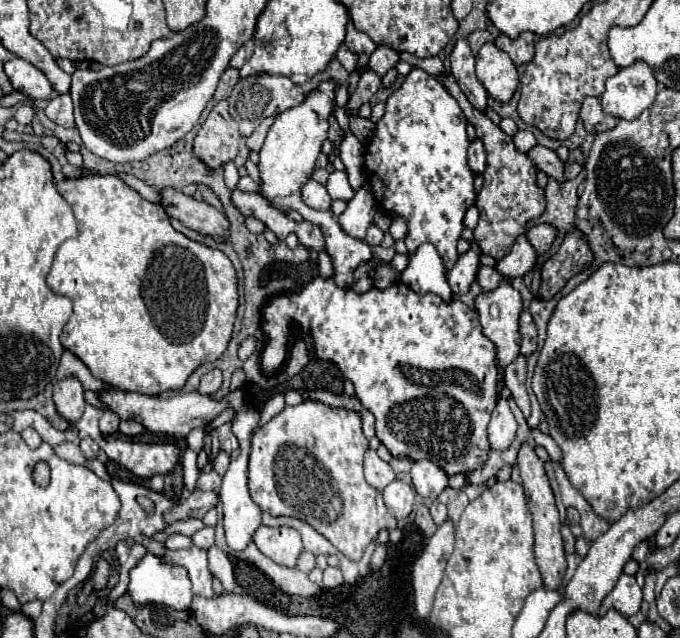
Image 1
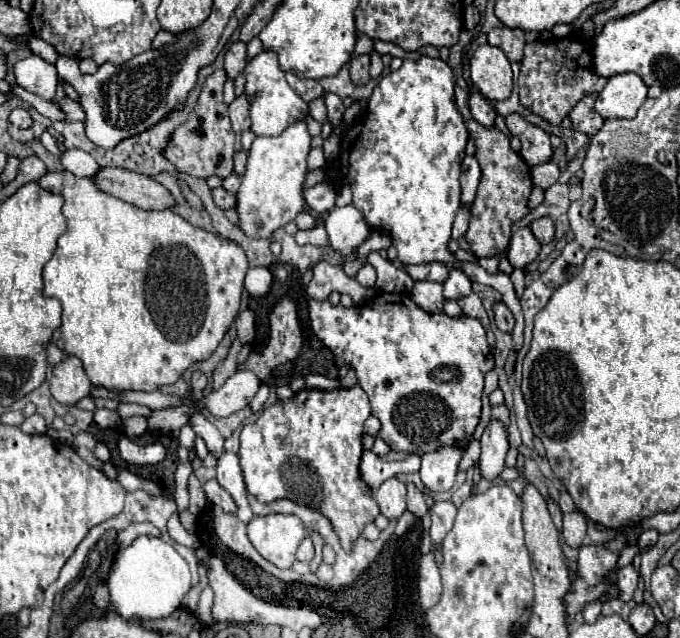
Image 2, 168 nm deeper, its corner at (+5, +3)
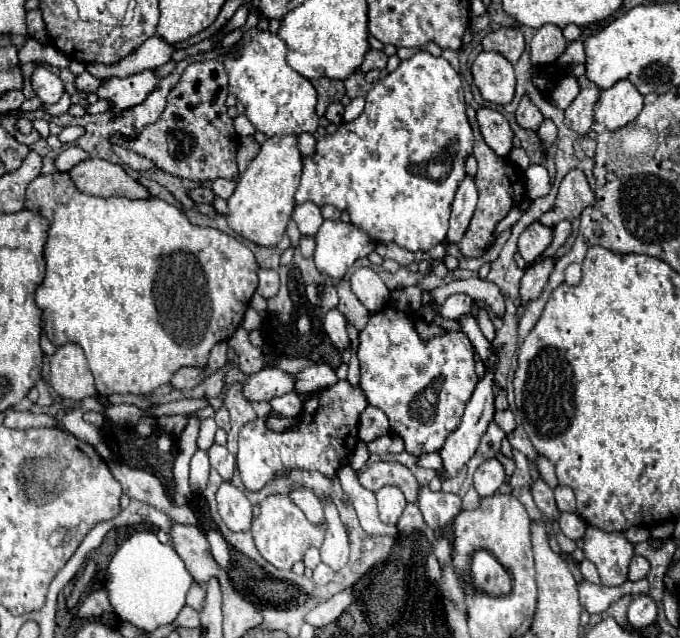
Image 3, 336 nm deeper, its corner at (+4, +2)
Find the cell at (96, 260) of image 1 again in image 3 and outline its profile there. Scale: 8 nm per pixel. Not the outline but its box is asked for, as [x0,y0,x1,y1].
[24,172,258,396]

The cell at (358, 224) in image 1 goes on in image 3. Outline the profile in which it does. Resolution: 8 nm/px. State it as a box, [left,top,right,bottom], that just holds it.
[314,220,374,282]

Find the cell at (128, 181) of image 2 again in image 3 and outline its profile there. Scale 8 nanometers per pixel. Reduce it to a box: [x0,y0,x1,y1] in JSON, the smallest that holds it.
[68,158,150,198]

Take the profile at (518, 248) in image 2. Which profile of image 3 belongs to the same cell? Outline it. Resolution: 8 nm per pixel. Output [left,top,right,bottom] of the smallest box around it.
[518,222,552,264]

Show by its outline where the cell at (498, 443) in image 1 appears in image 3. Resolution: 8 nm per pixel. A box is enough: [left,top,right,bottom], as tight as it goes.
[474,458,506,498]

